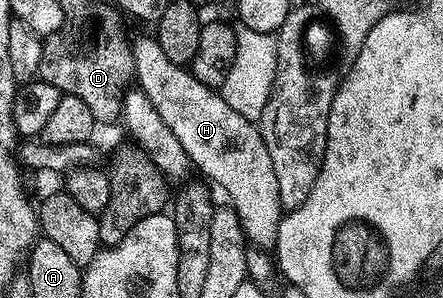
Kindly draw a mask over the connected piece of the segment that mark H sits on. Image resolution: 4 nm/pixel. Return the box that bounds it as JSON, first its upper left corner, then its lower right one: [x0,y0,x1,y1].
[131,37,282,248]

